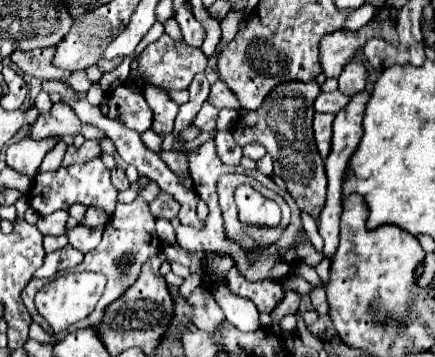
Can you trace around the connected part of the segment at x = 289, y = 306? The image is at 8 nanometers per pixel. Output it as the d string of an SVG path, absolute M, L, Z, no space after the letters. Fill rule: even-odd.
M286 290L284 292L284 300L270 314L272 324L278 322L278 320L282 320L282 316L286 316L286 314L294 314L298 310L298 306L300 306L300 294L294 292L294 290Z

